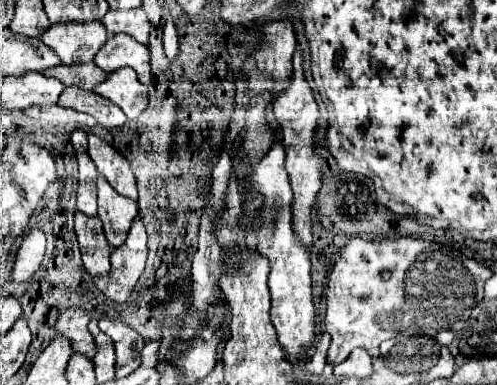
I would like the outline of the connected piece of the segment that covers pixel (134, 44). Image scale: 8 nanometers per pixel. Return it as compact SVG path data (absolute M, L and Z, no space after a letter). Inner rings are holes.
M113 35L95 55L95 63L103 71L115 71L119 67L135 69L141 83L149 83L151 67L149 67L149 49L139 41L131 39L131 35Z

